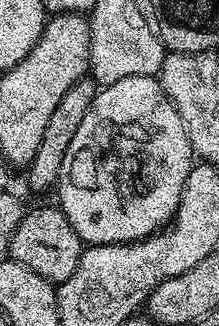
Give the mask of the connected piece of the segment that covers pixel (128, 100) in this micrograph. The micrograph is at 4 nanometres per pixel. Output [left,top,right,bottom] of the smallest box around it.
[55,77,195,246]

